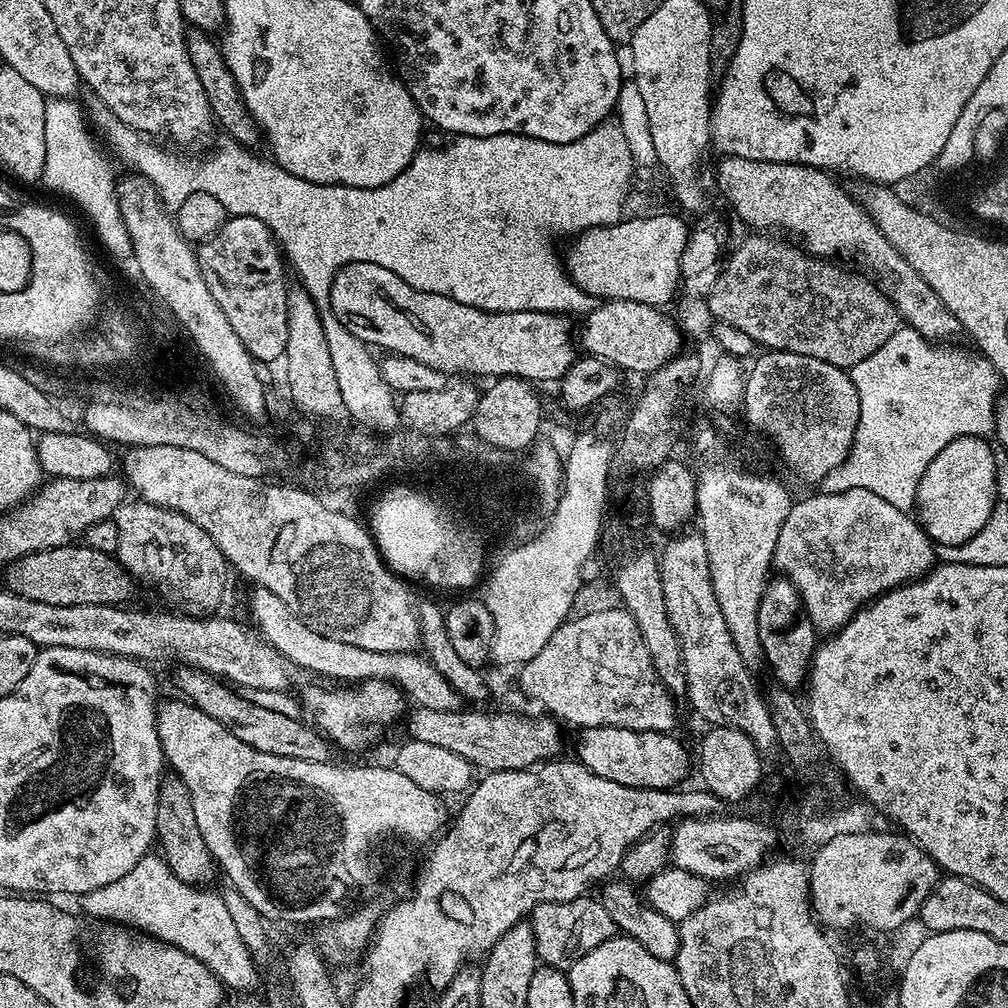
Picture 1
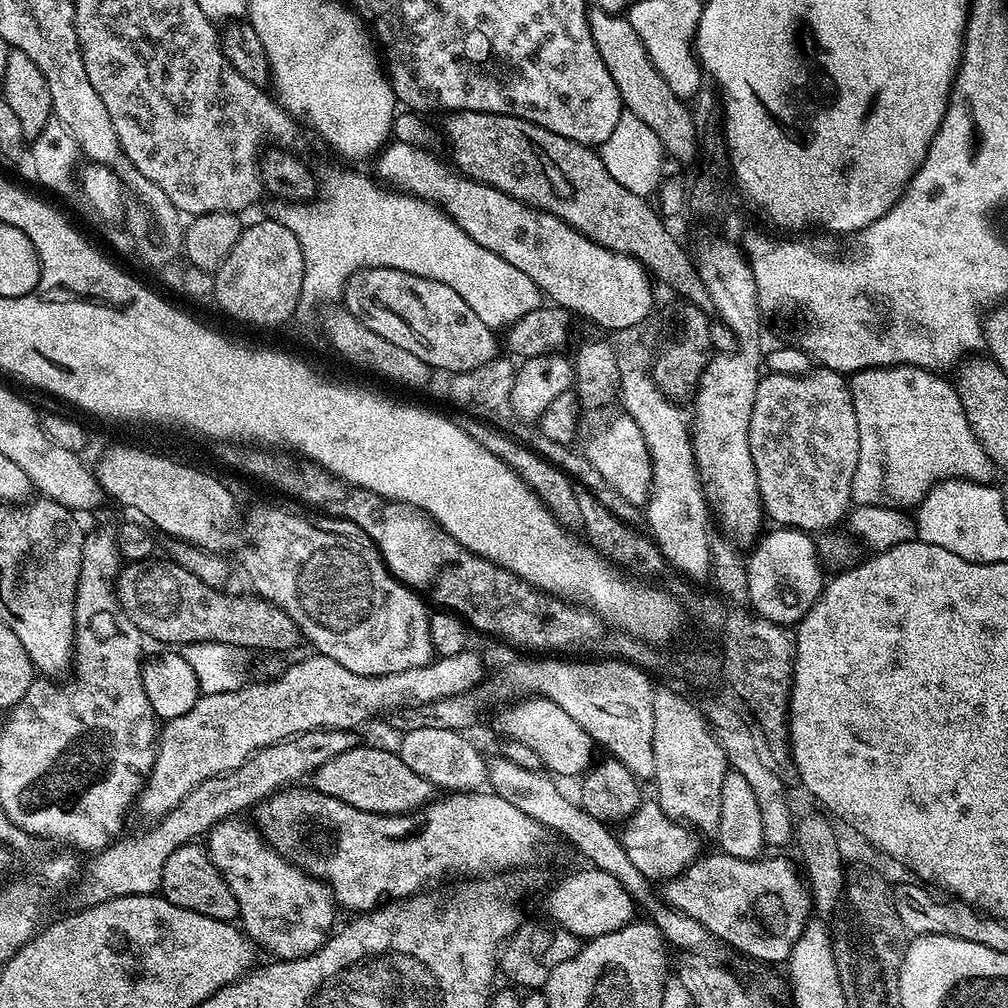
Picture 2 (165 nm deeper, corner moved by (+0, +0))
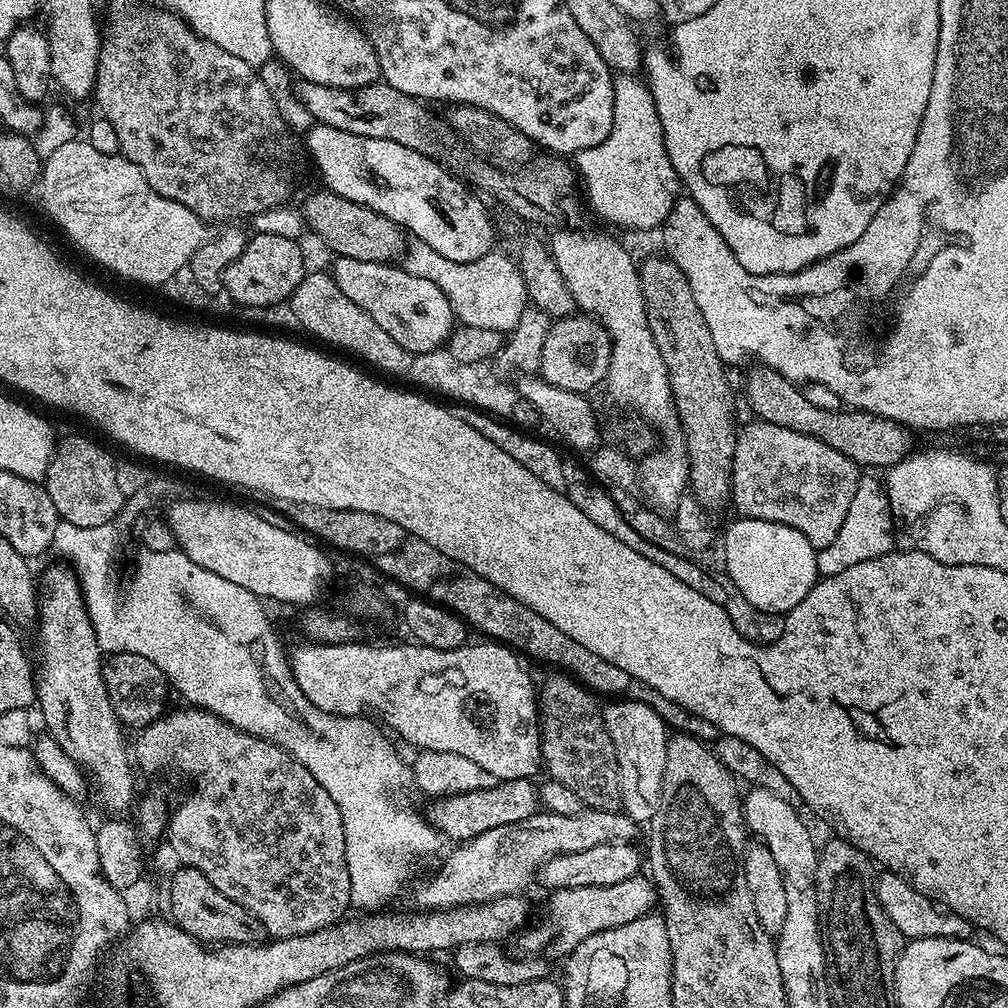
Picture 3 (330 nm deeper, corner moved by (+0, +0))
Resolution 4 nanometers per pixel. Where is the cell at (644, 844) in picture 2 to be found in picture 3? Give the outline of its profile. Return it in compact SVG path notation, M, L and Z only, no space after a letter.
M540 810L536 815L526 818L520 824L510 826L494 826L494 830L486 830L486 834L478 834L473 840L460 842L444 860L444 865L437 870L416 892L415 907L420 910L439 910L449 906L466 904L481 904L499 896L519 896L532 884L532 876L537 875L538 869L545 860L552 856L570 854L578 850L590 850L590 846L599 844L632 844L635 841L638 825L621 810L619 812L593 812L581 810L576 816L552 813Z

